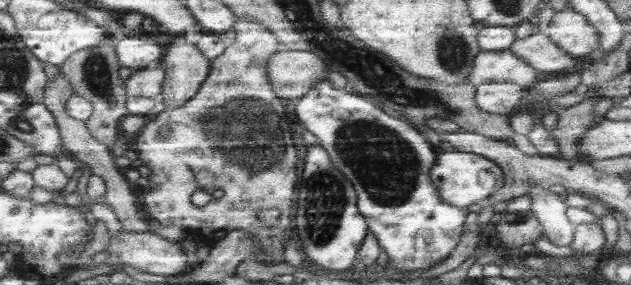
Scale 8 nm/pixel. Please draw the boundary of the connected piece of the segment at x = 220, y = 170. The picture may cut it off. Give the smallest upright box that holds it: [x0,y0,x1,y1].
[134,19,300,262]

